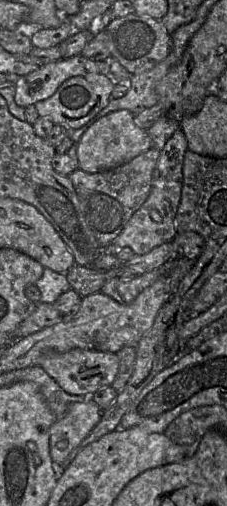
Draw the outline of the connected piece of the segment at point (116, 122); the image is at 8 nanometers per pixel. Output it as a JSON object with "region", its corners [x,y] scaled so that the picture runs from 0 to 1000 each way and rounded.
{"region":[[[515,217],[423,237],[339,281],[339,332],[383,342],[427,342],[520,330],[670,292],[643,257],[590,241],[590,225],[564,217]]]}

